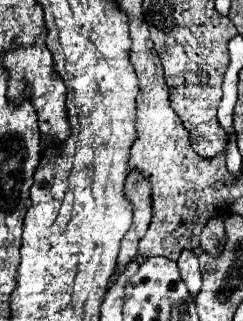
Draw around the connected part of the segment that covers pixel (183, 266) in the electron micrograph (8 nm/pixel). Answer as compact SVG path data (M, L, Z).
M182 252L182 256L178 258L178 268L180 268L180 276L190 292L192 298L196 298L196 294L200 292L200 268L198 268L198 258L194 252Z

